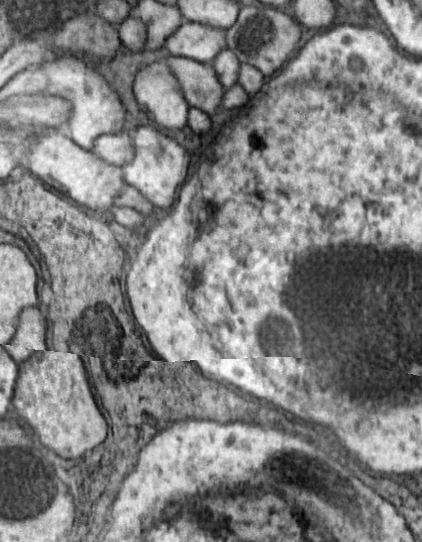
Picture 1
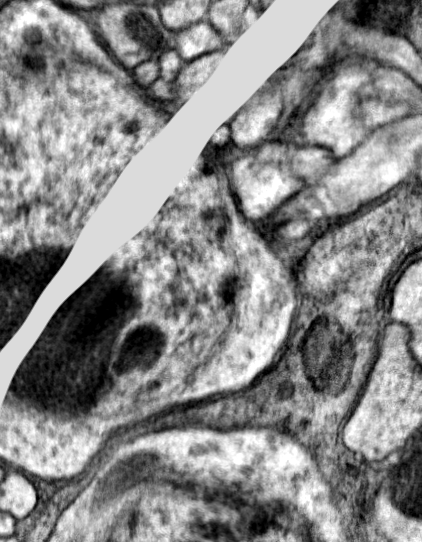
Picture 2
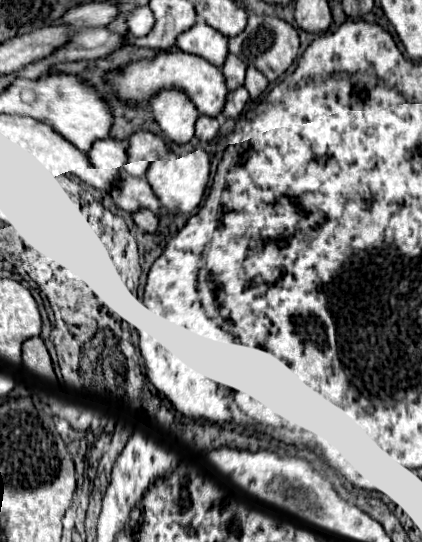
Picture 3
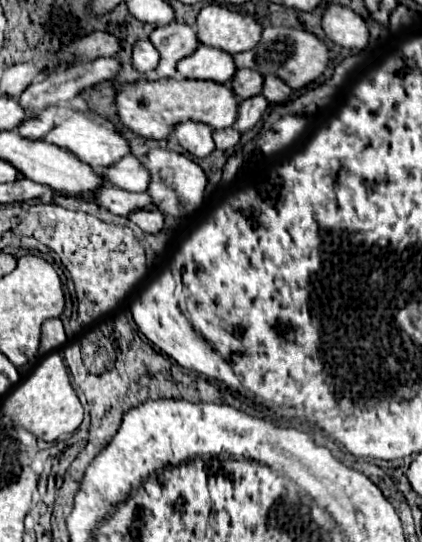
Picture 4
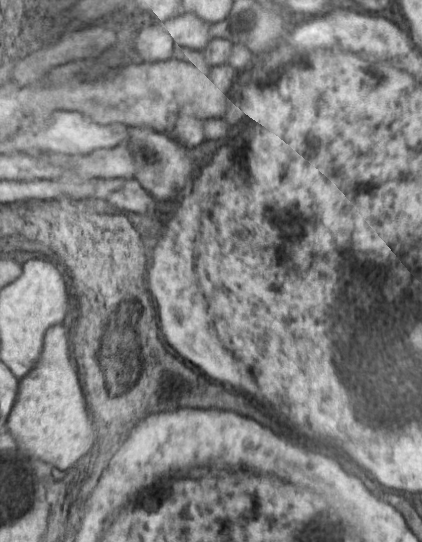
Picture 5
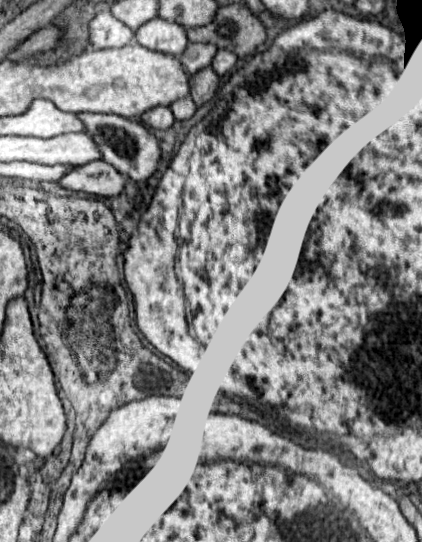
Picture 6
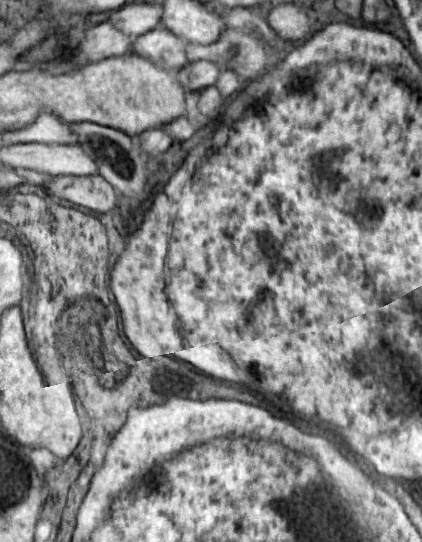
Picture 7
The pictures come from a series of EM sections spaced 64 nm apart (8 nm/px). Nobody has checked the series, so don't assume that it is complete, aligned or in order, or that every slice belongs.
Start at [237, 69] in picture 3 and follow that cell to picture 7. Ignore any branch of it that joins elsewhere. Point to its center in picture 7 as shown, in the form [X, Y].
[195, 77]

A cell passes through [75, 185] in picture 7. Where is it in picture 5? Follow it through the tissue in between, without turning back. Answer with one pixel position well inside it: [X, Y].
[130, 197]

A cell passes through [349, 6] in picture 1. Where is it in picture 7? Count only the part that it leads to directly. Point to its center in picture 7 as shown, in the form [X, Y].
[375, 10]

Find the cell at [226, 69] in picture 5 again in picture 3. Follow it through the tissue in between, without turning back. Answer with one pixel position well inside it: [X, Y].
[236, 102]

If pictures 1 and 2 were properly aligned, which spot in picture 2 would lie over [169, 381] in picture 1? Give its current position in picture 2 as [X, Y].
[285, 393]

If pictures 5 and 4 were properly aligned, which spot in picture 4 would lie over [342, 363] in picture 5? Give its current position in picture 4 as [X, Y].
[327, 348]

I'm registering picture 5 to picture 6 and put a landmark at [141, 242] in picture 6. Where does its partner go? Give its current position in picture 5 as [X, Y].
[158, 253]

